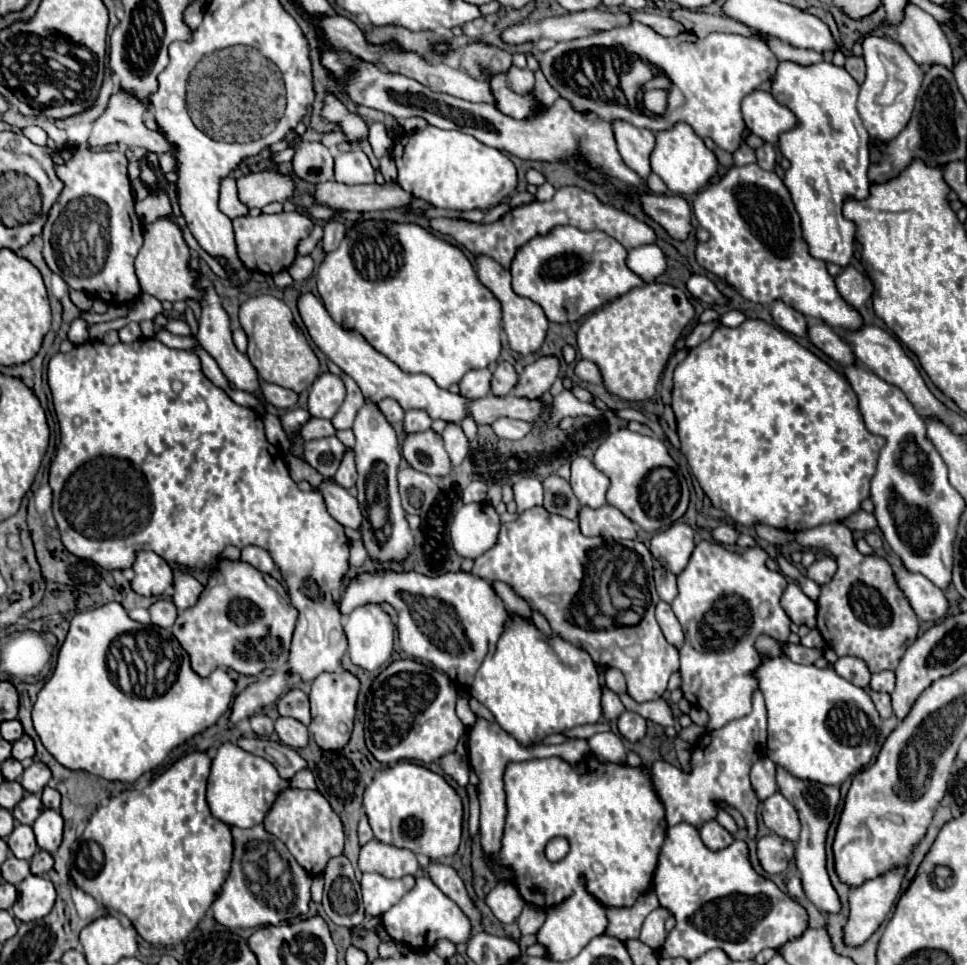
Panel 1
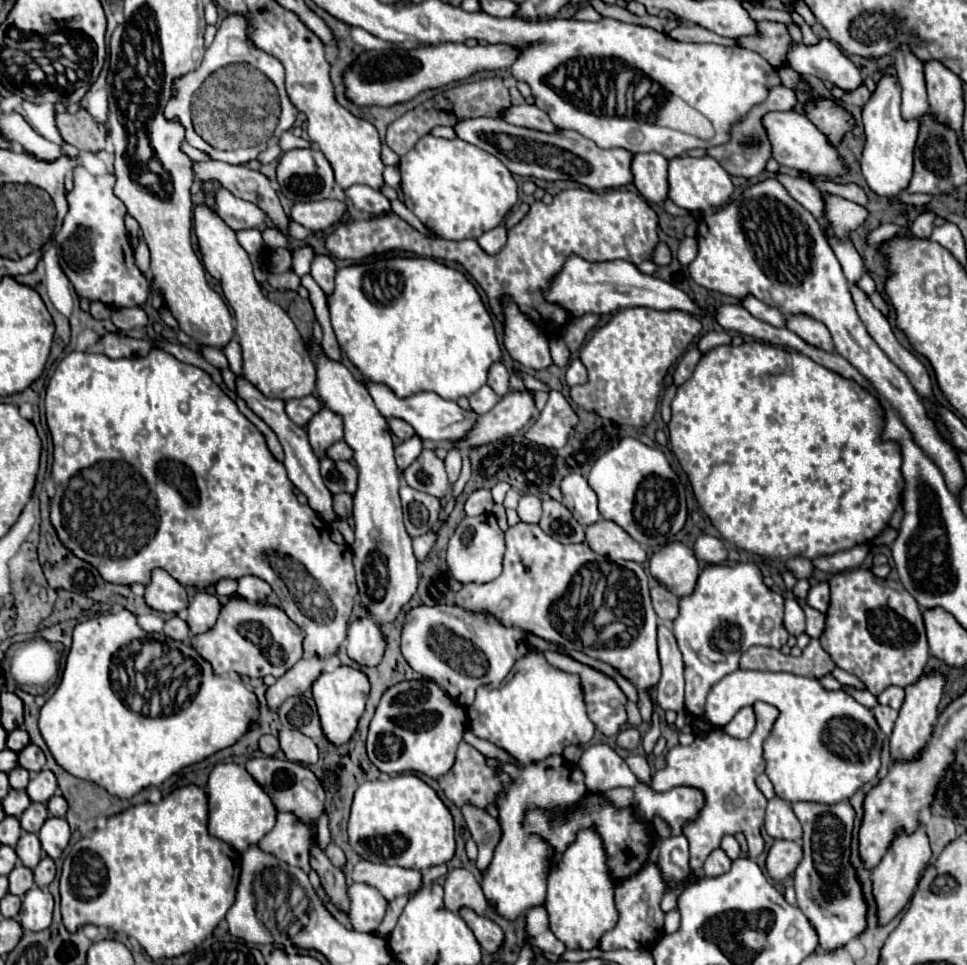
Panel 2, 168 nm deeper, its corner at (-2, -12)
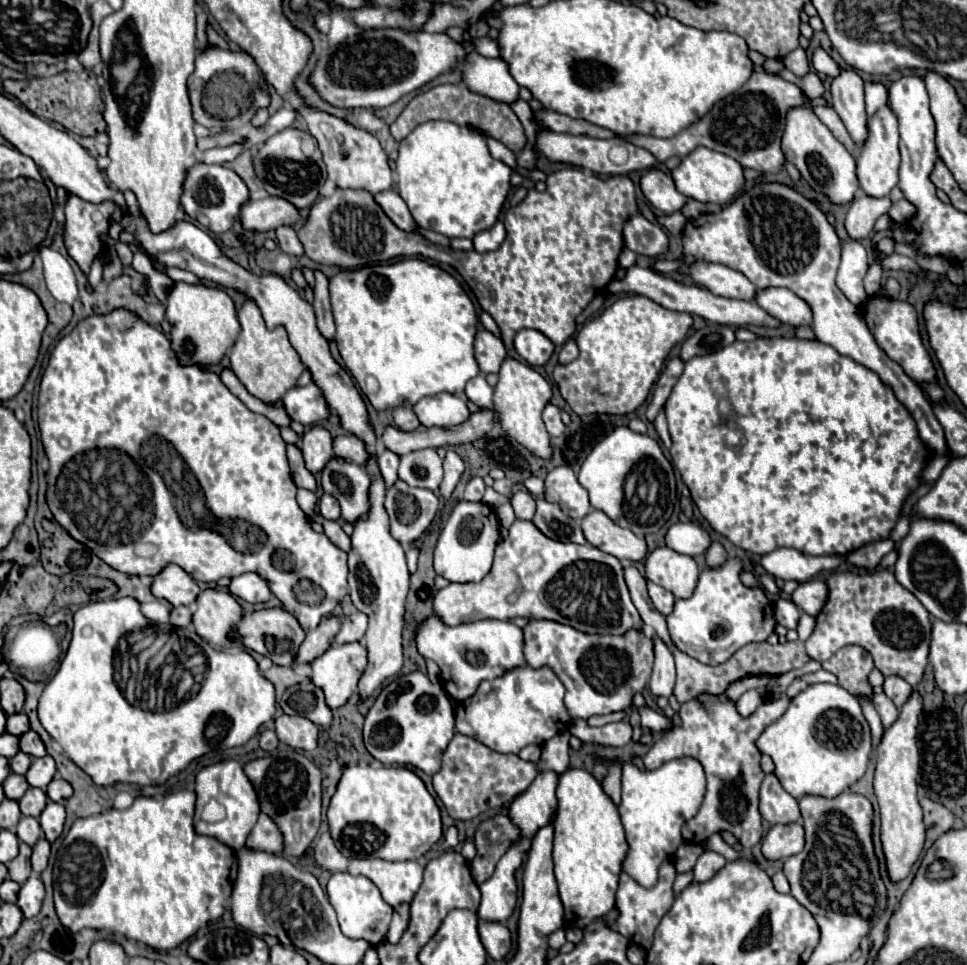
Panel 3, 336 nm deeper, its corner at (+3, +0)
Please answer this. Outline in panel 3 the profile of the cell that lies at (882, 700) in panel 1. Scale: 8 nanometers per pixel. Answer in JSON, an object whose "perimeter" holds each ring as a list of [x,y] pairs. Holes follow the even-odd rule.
{"perimeter":[[[875,694],[873,696],[873,706],[875,706],[877,714],[881,716],[881,722],[883,722],[885,728],[889,728],[897,720],[897,716],[899,716],[897,706],[885,694]]]}

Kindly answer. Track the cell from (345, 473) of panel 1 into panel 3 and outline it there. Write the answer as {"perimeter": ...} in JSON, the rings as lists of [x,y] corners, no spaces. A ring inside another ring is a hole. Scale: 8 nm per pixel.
{"perimeter":[[[323,494],[319,500],[319,512],[323,518],[327,520],[337,520],[339,518],[339,508],[337,508],[337,500],[333,500],[333,496]]]}

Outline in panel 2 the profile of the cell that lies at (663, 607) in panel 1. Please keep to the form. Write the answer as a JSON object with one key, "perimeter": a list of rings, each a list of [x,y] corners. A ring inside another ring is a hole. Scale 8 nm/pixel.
{"perimeter":[[[658,624],[658,652],[662,662],[662,680],[658,682],[658,706],[680,712],[684,708],[684,660],[676,638],[666,624]]]}

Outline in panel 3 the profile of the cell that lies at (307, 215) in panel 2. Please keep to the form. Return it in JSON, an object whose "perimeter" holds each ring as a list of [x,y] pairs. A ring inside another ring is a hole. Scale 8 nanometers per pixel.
{"perimeter":[[[267,196],[265,200],[249,200],[241,206],[239,220],[243,230],[269,232],[279,226],[293,226],[301,220],[301,214],[287,200],[277,200],[277,196]]]}

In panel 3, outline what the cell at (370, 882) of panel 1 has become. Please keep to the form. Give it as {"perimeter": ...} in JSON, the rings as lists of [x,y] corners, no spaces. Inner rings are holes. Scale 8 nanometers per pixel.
{"perimeter":[[[337,872],[327,882],[327,896],[339,916],[341,930],[347,938],[365,940],[365,942],[369,942],[369,946],[377,946],[385,940],[389,924],[391,924],[393,908],[381,898],[379,888],[369,878],[353,876],[349,872]]]}

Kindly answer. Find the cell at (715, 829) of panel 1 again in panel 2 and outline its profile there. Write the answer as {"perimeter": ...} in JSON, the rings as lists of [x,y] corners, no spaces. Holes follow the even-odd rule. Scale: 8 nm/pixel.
{"perimeter":[[[716,848],[710,852],[710,856],[704,862],[704,874],[706,876],[720,876],[722,872],[730,870],[732,860],[728,858],[728,854],[722,848]]]}

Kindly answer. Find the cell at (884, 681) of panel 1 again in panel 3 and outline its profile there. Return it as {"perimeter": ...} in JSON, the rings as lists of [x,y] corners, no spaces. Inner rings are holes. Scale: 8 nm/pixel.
{"perimeter":[[[887,676],[885,678],[885,684],[883,684],[883,690],[885,690],[885,694],[893,700],[893,704],[897,706],[897,708],[901,708],[905,702],[907,702],[907,698],[913,694],[913,686],[911,684],[907,684],[903,678],[899,678],[899,676]]]}

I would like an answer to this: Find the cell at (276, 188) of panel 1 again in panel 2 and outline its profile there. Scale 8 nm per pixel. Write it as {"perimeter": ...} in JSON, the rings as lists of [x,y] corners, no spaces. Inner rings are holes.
{"perimeter":[[[220,188],[214,194],[214,198],[216,198],[216,212],[232,230],[258,228],[266,218],[266,212],[262,208],[232,196],[230,192],[226,192],[226,188]]]}

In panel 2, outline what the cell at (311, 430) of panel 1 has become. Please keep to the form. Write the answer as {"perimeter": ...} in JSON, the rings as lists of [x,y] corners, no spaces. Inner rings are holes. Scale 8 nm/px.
{"perimeter":[[[340,440],[326,448],[326,456],[332,460],[352,460],[352,450],[344,440]]]}

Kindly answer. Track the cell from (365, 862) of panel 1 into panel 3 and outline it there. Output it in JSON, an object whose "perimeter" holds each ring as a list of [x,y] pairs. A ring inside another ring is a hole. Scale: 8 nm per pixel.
{"perimeter":[[[357,858],[357,860],[351,860],[349,862],[349,874],[361,874],[365,878],[369,878],[379,890],[381,890],[381,896],[387,904],[391,906],[399,906],[403,902],[411,902],[415,892],[419,890],[421,886],[421,880],[423,880],[423,868],[417,864],[417,862],[387,862],[387,860],[377,860],[377,858]]]}

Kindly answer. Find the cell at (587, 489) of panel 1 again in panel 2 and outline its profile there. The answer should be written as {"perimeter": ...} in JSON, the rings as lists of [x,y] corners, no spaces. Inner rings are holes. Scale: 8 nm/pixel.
{"perimeter":[[[570,474],[562,480],[560,488],[564,494],[564,504],[582,526],[590,526],[602,518],[598,512],[598,496],[584,476]]]}

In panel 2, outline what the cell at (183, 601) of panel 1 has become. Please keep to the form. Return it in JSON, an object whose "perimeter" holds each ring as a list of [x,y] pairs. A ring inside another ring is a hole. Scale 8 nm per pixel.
{"perimeter":[[[196,592],[194,598],[190,600],[188,618],[186,618],[190,632],[198,634],[198,632],[206,632],[206,628],[212,628],[214,620],[218,618],[218,608],[220,602],[216,596],[208,592]]]}

